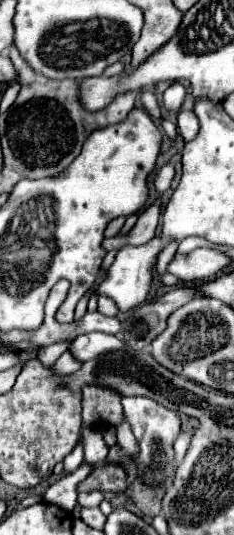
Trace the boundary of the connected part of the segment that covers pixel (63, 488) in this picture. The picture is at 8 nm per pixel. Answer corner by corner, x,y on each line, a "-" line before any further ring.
84,462
74,473
68,473
62,479
58,479
56,483
52,483
44,493
44,501
54,503
54,505
62,507
64,511
74,511
74,507
76,507
76,485
84,480
92,469
92,466

